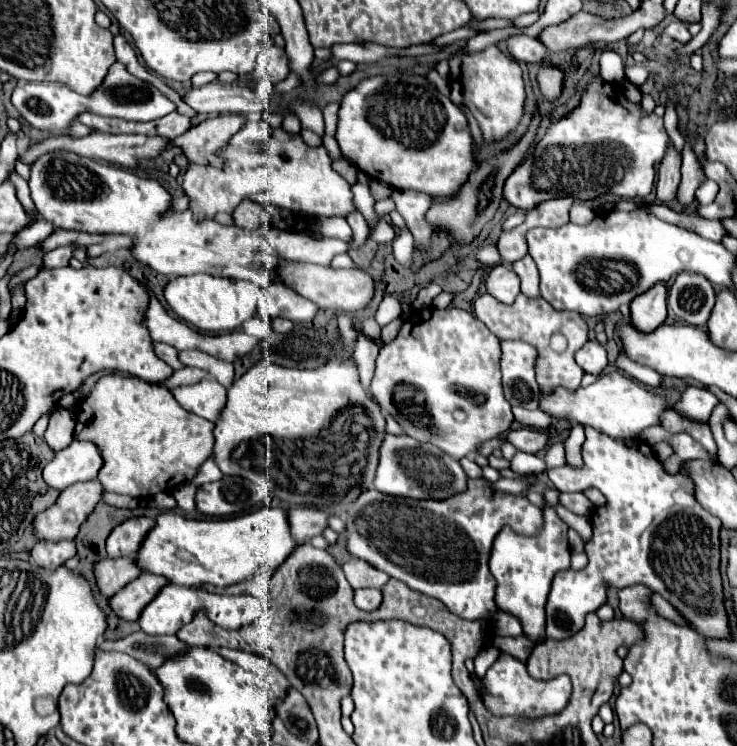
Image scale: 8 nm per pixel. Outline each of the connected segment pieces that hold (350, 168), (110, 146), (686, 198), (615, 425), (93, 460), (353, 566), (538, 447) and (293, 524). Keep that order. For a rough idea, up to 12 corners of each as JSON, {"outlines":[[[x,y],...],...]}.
{"outlines":[[[348,159],[334,161],[336,169],[350,185],[358,179],[358,167]],[[54,135],[32,143],[22,163],[50,151],[136,169],[164,151],[168,139],[146,135]],[[690,135],[684,143],[678,199],[684,207],[706,179],[696,163]],[[614,371],[540,391],[554,419],[610,437],[658,425],[666,401]],[[74,441],[44,467],[52,489],[90,481],[102,469],[92,441]],[[362,559],[342,566],[352,589],[382,589],[390,579]],[[514,429],[506,437],[518,451],[538,453],[548,435],[536,429]],[[310,507],[290,509],[288,519],[298,543],[328,527],[330,513]]]}

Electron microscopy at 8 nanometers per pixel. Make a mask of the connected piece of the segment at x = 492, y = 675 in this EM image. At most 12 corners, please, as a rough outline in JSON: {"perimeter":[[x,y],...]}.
{"perimeter":[[504,651],[482,685],[494,715],[532,719],[562,711],[568,675],[532,679]]}

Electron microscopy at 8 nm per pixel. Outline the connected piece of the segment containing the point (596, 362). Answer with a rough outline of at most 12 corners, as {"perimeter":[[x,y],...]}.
{"perimeter":[[588,341],[576,363],[592,375],[606,367],[606,351],[598,341]]}

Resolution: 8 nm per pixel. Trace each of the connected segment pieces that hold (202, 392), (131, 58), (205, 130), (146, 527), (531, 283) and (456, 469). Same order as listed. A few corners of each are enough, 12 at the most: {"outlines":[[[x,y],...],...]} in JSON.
{"outlines":[[[212,377],[172,389],[186,411],[216,423],[226,389]],[[122,35],[114,37],[116,61],[128,73],[154,85],[183,115],[195,115],[180,95],[158,75],[138,63],[134,49]],[[246,115],[212,117],[174,145],[194,163],[222,165],[216,151],[238,133]],[[134,517],[106,541],[110,557],[134,555],[156,521]],[[522,257],[514,263],[522,287],[522,295],[540,297],[538,267],[530,259]],[[386,435],[374,487],[448,499],[466,473],[430,443]]]}

